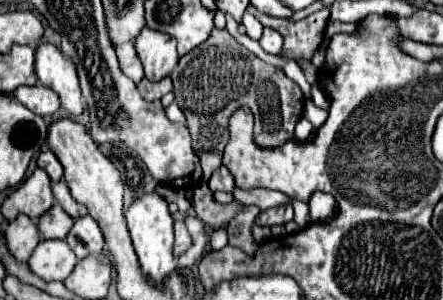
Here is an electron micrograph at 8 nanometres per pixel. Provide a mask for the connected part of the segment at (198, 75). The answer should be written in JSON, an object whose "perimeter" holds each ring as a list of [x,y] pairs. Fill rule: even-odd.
{"perimeter":[[[215,28],[199,48],[181,56],[171,78],[175,102],[187,118],[193,150],[200,159],[205,181],[222,165],[223,148],[229,140],[227,120],[239,106],[247,104],[253,110],[255,142],[263,148],[275,148],[291,140],[295,124],[303,114],[301,88],[281,68],[267,66],[267,62],[241,48],[227,30]],[[245,78],[249,78],[247,88]]]}

